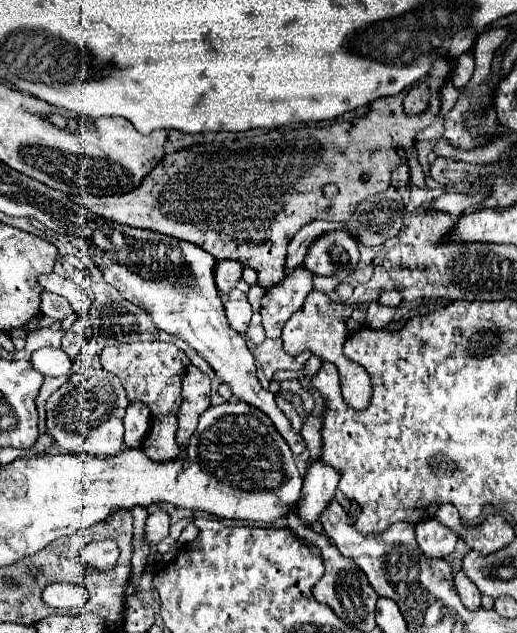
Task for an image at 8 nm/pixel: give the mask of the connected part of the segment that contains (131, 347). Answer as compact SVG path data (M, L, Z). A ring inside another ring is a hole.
M134 342L108 346L100 356L102 368L116 374L128 394L130 402L144 402L150 408L152 422L150 432L142 442L144 454L156 462L168 462L178 456L176 430L178 430L178 408L182 402L182 376L190 366L190 358L174 344L166 342Z

